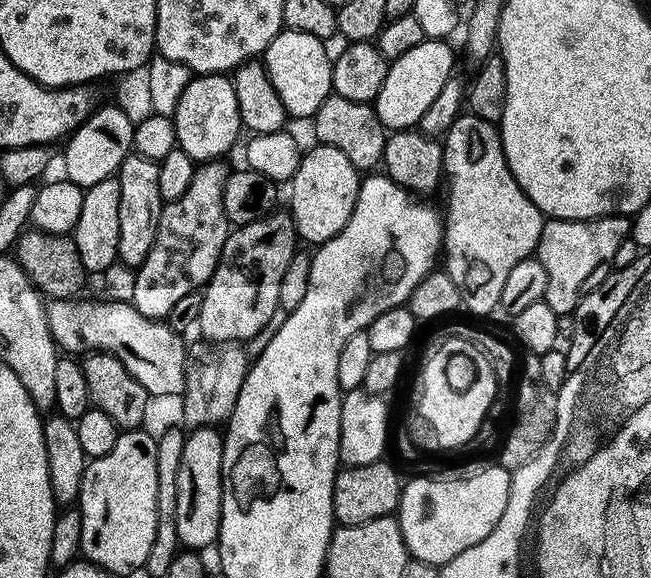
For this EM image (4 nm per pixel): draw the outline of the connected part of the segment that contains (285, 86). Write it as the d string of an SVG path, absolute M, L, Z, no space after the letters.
M284 28L263 52L264 69L268 71L274 90L278 90L278 98L282 98L289 117L315 117L318 106L322 106L322 102L326 102L326 98L333 95L333 57L330 52L328 56L324 48L327 48L325 41L314 38L314 34L302 34L293 28Z

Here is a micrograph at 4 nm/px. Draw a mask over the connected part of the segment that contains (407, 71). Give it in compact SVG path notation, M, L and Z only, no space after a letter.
M427 39L423 40L414 50L406 50L402 58L391 61L388 65L386 82L382 82L382 90L378 90L374 101L374 107L378 118L384 123L385 129L388 130L412 130L419 125L422 114L426 114L426 109L438 98L442 91L442 86L446 86L448 80L453 79L454 72L452 67L455 66L456 60L452 57L452 48L448 45L447 39Z

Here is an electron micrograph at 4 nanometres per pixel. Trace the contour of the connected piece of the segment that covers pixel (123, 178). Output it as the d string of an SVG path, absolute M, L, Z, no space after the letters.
M130 154L120 163L116 180L121 186L119 191L118 260L121 265L124 263L129 270L135 270L140 267L142 262L146 262L146 254L150 254L150 246L154 246L154 238L158 234L158 222L162 207L162 201L158 194L158 163L148 157Z

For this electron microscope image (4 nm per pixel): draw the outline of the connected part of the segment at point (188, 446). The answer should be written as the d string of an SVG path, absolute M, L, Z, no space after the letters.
M219 427L193 428L185 435L182 446L182 463L178 465L178 498L174 502L174 522L178 526L178 538L181 545L188 550L203 550L217 543L220 539L220 523L222 522L222 494L224 493L224 437Z

